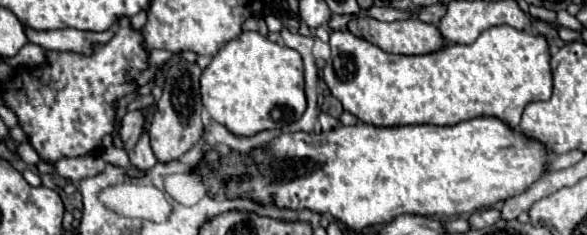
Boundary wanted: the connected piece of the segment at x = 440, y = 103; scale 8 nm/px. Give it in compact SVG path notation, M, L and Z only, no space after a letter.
M509 25L491 27L471 45L443 45L435 53L425 55L393 55L381 51L377 45L355 37L347 29L331 33L331 59L323 69L323 79L333 97L337 97L345 111L353 113L359 121L377 127L395 125L457 125L471 117L493 115L503 119L509 127L519 127L521 113L527 103L543 101L551 97L553 81L549 67L549 43L543 35L513 29Z

